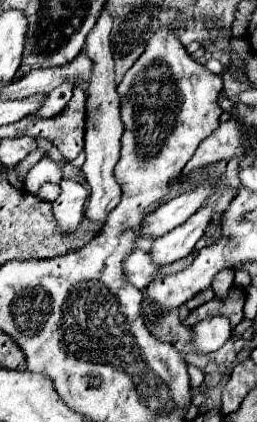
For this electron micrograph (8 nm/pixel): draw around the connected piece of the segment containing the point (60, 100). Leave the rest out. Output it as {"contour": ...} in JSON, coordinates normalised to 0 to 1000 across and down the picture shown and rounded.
{"contour":[[[284,197],[230,201],[222,211],[206,211],[198,220],[175,225],[160,254],[132,273],[171,282],[230,273],[261,254],[261,244],[276,235],[276,216],[284,216]]]}

